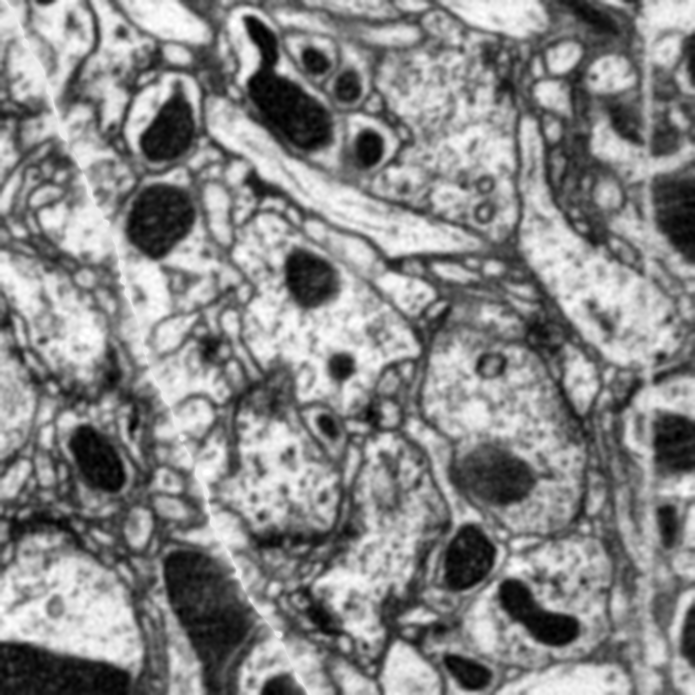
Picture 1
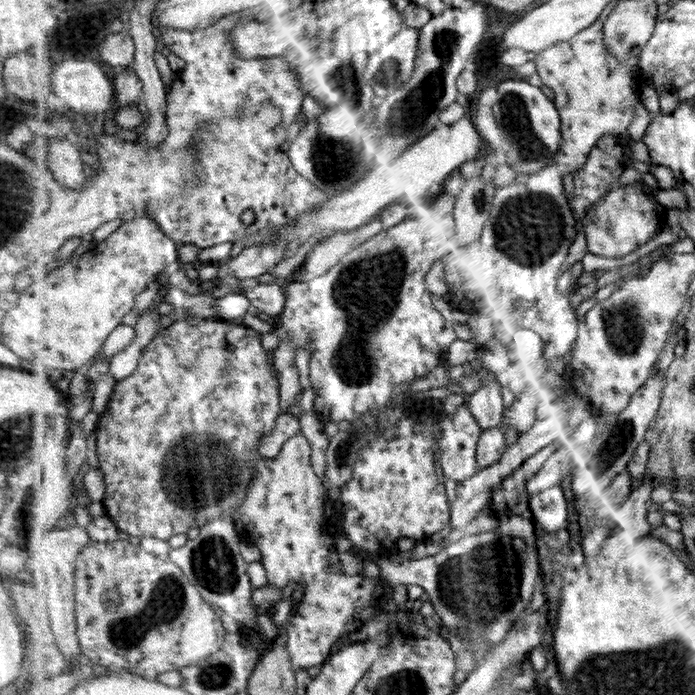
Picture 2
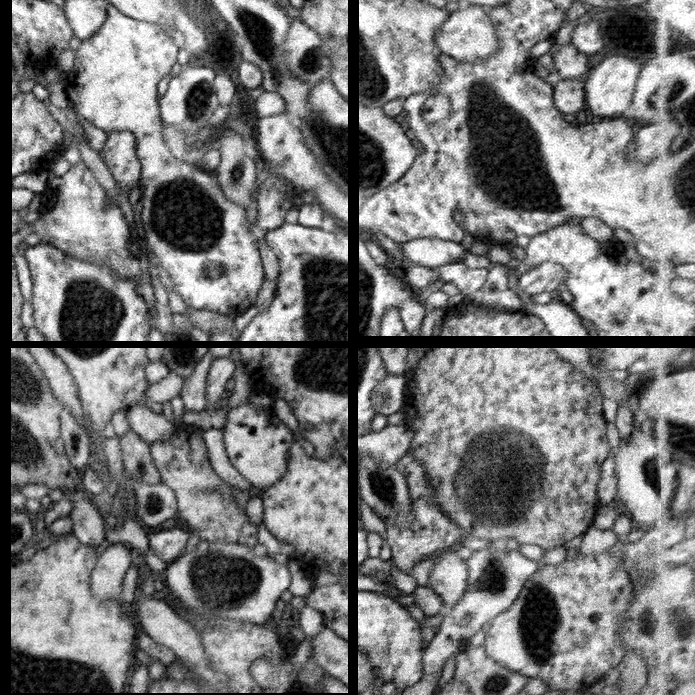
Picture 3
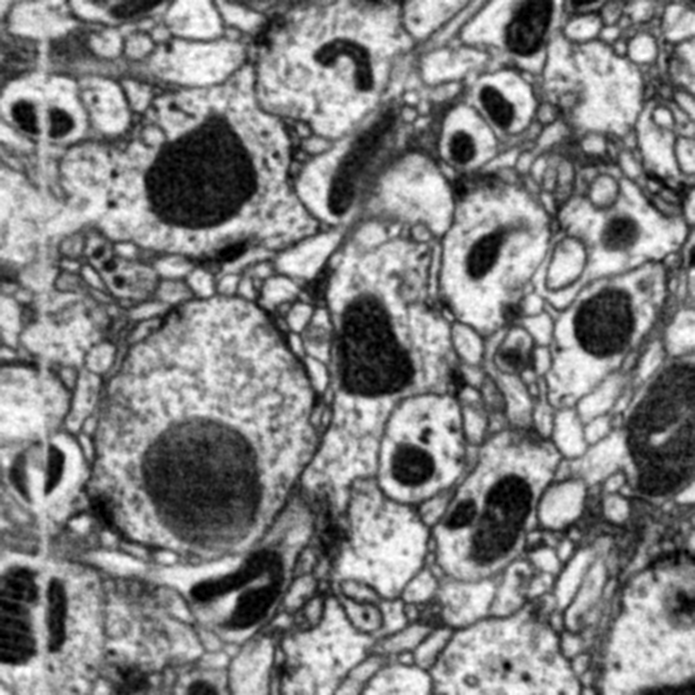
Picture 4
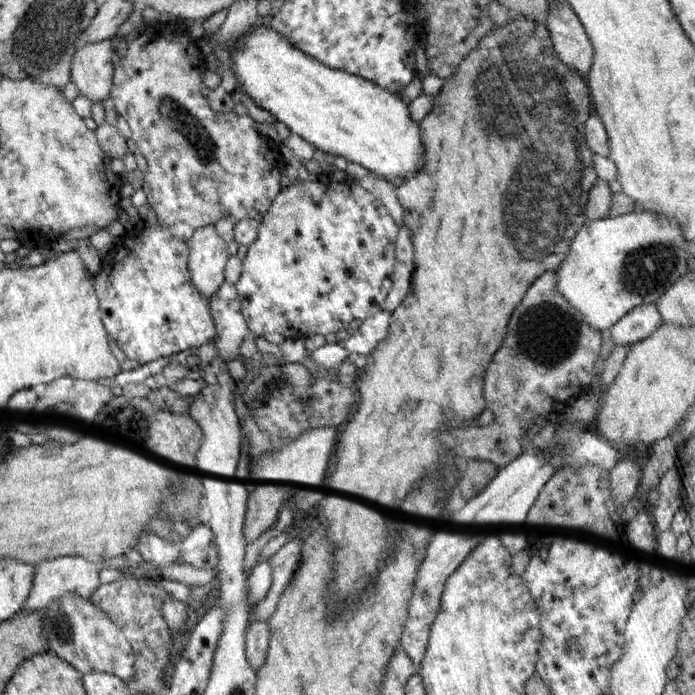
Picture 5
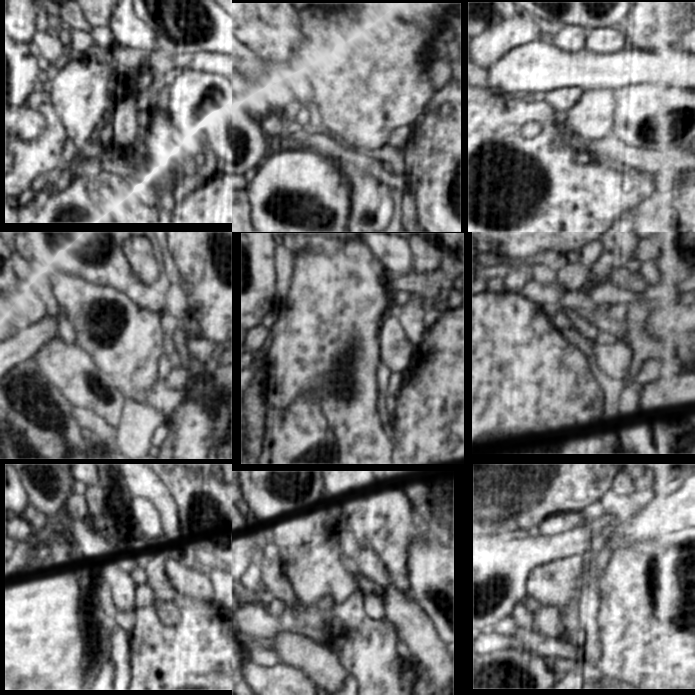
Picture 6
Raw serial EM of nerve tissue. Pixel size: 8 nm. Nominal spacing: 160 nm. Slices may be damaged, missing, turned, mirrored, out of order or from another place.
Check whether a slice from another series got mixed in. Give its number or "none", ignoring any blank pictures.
5

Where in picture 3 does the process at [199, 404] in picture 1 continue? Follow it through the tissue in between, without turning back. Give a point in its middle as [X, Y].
[223, 369]

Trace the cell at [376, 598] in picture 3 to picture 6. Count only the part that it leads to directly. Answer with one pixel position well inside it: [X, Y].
[367, 648]

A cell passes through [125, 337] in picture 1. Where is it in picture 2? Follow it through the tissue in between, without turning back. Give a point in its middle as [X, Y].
[525, 239]

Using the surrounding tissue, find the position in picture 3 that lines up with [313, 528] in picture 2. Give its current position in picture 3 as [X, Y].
[387, 533]

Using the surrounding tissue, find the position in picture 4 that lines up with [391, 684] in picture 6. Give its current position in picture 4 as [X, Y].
[295, 693]

